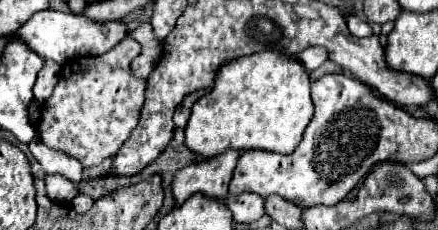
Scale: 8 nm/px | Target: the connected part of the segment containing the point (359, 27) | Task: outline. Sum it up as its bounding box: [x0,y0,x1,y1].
[347,16,373,38]

